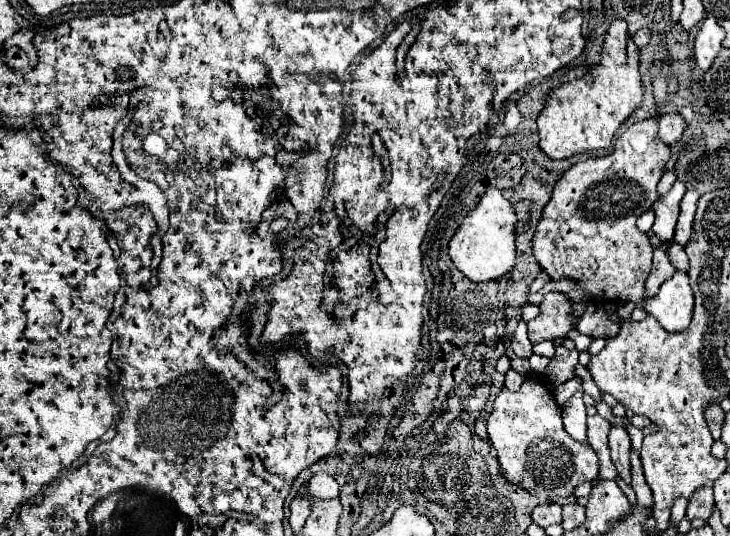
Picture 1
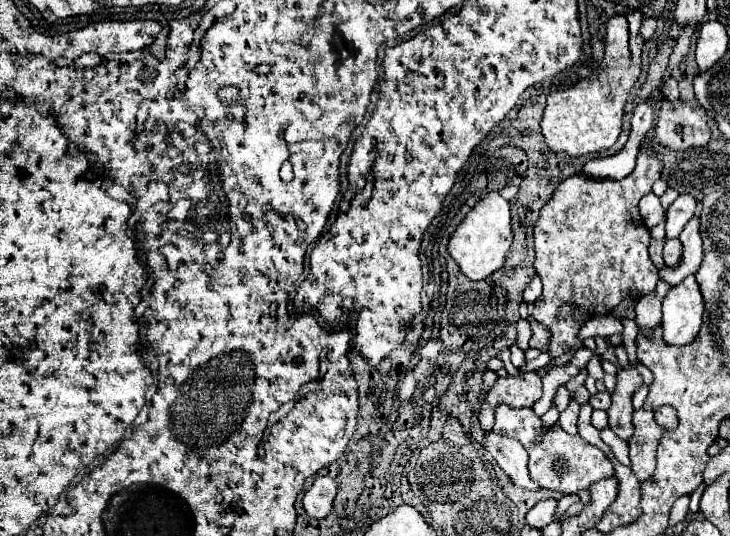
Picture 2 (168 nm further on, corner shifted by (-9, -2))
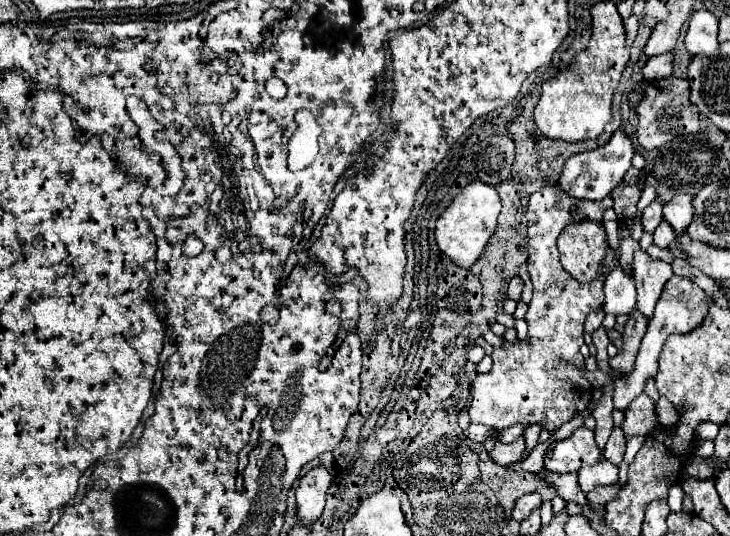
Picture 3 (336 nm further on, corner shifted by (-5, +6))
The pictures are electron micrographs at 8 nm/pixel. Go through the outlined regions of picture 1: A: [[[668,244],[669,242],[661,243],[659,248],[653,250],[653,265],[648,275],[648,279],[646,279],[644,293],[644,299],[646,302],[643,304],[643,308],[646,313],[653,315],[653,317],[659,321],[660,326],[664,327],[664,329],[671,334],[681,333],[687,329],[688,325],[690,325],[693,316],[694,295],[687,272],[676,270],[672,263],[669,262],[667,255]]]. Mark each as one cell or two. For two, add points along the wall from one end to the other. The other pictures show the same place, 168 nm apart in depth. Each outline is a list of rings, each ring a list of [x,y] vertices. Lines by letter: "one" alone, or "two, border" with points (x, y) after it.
A: two, border (676, 270), (657, 292), (646, 301)

